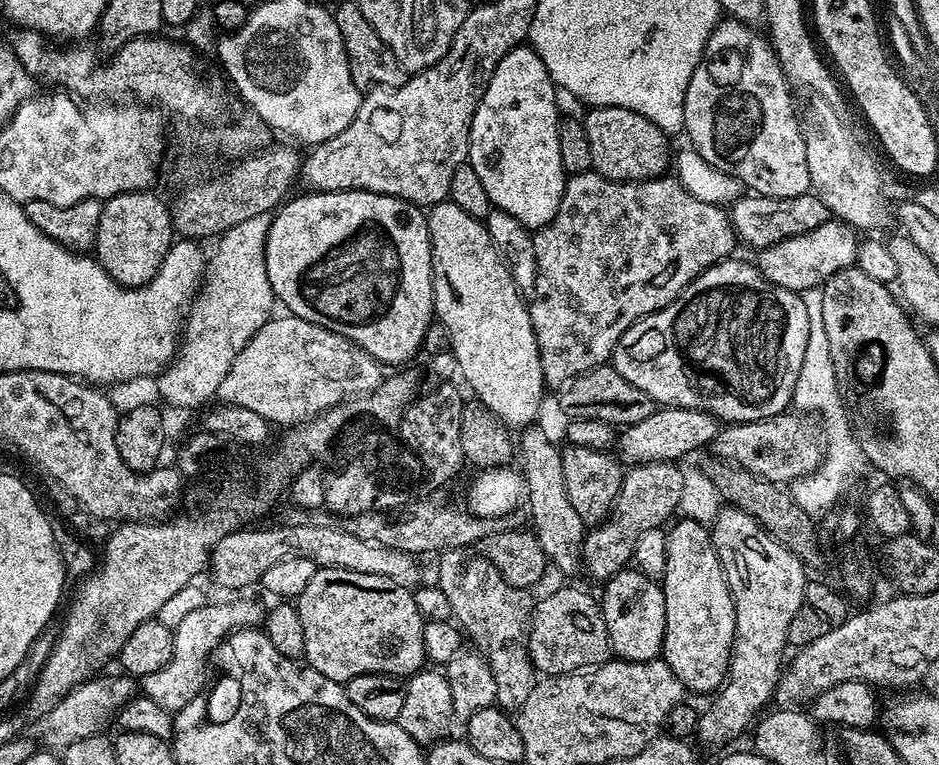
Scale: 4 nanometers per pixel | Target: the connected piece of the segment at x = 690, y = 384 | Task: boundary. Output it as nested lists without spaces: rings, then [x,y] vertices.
[[[736,259],[721,260],[712,268],[705,270],[701,276],[689,280],[688,284],[676,295],[674,302],[670,302],[662,310],[644,316],[636,324],[631,324],[617,342],[611,363],[618,370],[618,374],[626,378],[626,382],[638,386],[638,390],[646,390],[646,394],[650,394],[650,398],[655,400],[657,405],[670,408],[693,408],[699,412],[708,412],[711,416],[715,416],[717,421],[737,424],[748,424],[751,420],[765,420],[771,416],[781,415],[791,405],[794,382],[798,382],[798,374],[802,370],[802,354],[806,354],[806,338],[808,337],[806,306],[797,293],[772,284],[756,266],[751,263],[750,265],[743,264],[742,261]]]

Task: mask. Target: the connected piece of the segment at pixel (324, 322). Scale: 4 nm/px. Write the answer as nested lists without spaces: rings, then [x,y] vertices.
[[[308,192],[304,196],[293,195],[273,215],[268,237],[266,238],[266,271],[270,286],[273,287],[275,299],[285,304],[291,315],[302,318],[306,322],[314,322],[318,326],[328,328],[331,332],[344,336],[357,344],[362,350],[379,360],[381,365],[400,364],[408,360],[417,351],[421,351],[426,334],[426,326],[434,319],[434,301],[432,298],[432,247],[428,237],[428,222],[425,213],[415,204],[399,200],[397,196],[383,196],[377,192]]]

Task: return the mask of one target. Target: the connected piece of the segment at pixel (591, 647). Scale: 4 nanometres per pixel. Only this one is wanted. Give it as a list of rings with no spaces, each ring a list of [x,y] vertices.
[[[563,586],[554,592],[547,593],[542,599],[537,599],[534,611],[530,616],[530,627],[528,629],[528,657],[532,659],[537,673],[548,678],[557,676],[568,676],[571,672],[591,670],[607,661],[610,656],[610,645],[608,642],[608,631],[601,608],[601,601],[583,592],[580,588],[569,588]]]

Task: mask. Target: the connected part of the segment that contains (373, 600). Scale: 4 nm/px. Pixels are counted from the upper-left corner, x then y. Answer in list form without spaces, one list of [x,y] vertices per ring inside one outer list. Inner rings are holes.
[[[317,567],[314,578],[310,578],[306,590],[302,590],[298,597],[298,607],[302,614],[302,627],[306,630],[304,656],[307,663],[341,686],[362,674],[390,674],[407,678],[425,667],[425,619],[416,605],[413,589],[407,584],[399,584],[397,580],[391,580],[382,574],[362,574],[358,570]]]

